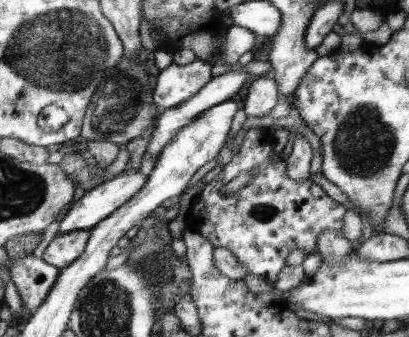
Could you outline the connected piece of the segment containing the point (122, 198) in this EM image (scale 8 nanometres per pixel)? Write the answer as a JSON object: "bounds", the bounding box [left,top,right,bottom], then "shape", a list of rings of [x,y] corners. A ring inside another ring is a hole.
{"bounds":[58,169,147,235],"shape":[[[139,169],[123,171],[112,179],[102,182],[94,190],[85,193],[73,209],[66,213],[59,224],[58,235],[74,231],[92,230],[100,221],[128,202],[142,190],[147,176]]]}

